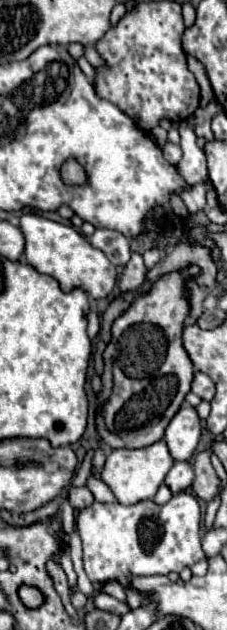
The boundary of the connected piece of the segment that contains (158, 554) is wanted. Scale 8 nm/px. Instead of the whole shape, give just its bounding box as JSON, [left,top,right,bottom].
[76,491,204,609]

